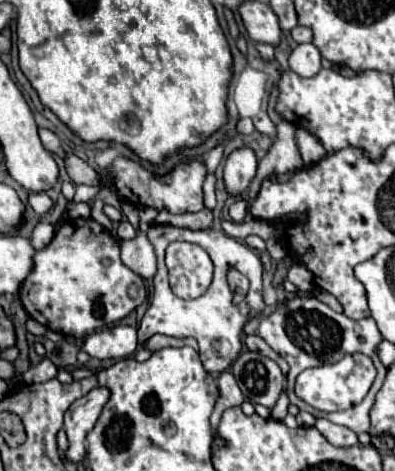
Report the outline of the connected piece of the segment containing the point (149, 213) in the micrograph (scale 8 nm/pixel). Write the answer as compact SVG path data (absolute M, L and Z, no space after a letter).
M142 207L140 209L140 231L138 237L132 241L122 241L122 263L132 269L134 273L138 273L144 279L152 279L156 275L156 253L150 245L150 241L146 239L146 231L148 225L152 221L152 217L156 217L158 211L154 207Z

